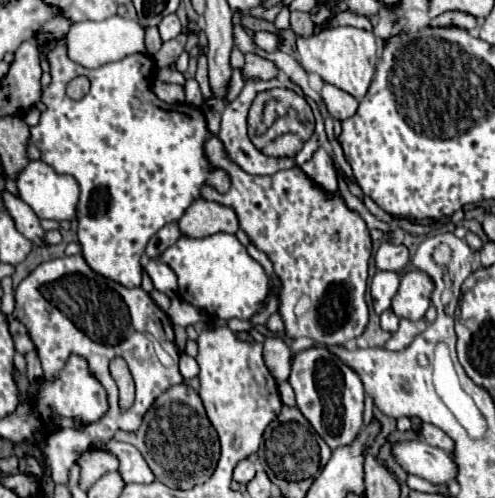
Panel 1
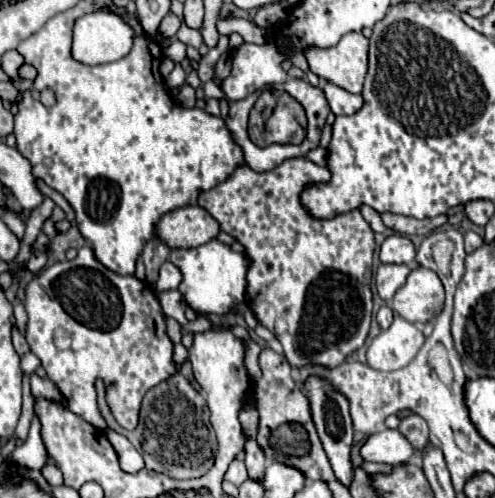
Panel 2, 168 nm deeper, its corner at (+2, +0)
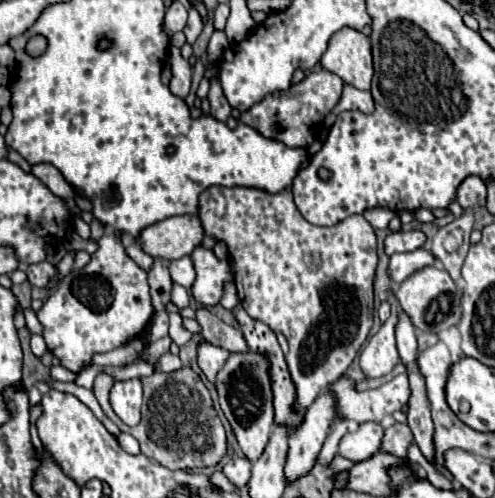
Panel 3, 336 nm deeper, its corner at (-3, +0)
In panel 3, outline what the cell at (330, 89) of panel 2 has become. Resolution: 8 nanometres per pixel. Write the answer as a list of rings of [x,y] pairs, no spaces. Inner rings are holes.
[[[344,84],[340,102],[334,106],[334,114],[340,114],[344,110],[360,110],[364,114],[370,114],[374,110],[374,102],[370,92],[362,92],[350,84]]]

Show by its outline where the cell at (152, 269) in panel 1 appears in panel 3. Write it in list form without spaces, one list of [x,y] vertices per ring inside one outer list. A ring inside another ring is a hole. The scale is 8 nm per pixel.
[[[184,256],[184,258],[178,258],[178,260],[170,260],[168,270],[170,270],[172,282],[184,286],[186,290],[192,286],[192,282],[196,278],[196,272],[194,272],[194,266],[192,266],[190,256]]]

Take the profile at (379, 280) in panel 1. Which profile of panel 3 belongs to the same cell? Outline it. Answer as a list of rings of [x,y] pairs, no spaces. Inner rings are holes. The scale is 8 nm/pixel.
[[[418,248],[414,252],[406,252],[406,254],[394,254],[390,258],[390,266],[388,266],[388,276],[394,284],[400,284],[404,282],[408,276],[412,276],[414,272],[426,268],[426,266],[432,266],[434,264],[434,256],[424,250],[424,248]]]

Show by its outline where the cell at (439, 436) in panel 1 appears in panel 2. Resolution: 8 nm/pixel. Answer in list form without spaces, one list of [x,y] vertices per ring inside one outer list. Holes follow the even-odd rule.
[[[411,414],[411,416],[401,418],[401,424],[399,424],[397,430],[399,430],[399,432],[413,444],[413,448],[416,449],[409,463],[422,468],[422,458],[419,448],[423,448],[423,446],[429,442],[429,428],[427,428],[427,422],[425,422],[421,416]]]

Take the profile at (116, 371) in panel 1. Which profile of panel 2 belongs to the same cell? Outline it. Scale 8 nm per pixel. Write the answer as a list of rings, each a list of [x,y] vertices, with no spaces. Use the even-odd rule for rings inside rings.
[[[179,372],[175,376],[171,376],[169,380],[153,386],[147,392],[147,396],[141,404],[139,426],[135,430],[125,430],[115,422],[109,406],[105,404],[103,380],[97,380],[95,388],[97,388],[99,412],[105,418],[107,426],[129,438],[129,442],[145,458],[145,466],[149,470],[163,472],[171,478],[199,478],[213,466],[213,460],[217,454],[217,438],[215,438],[215,430],[209,422],[209,408],[207,408],[203,396]]]

